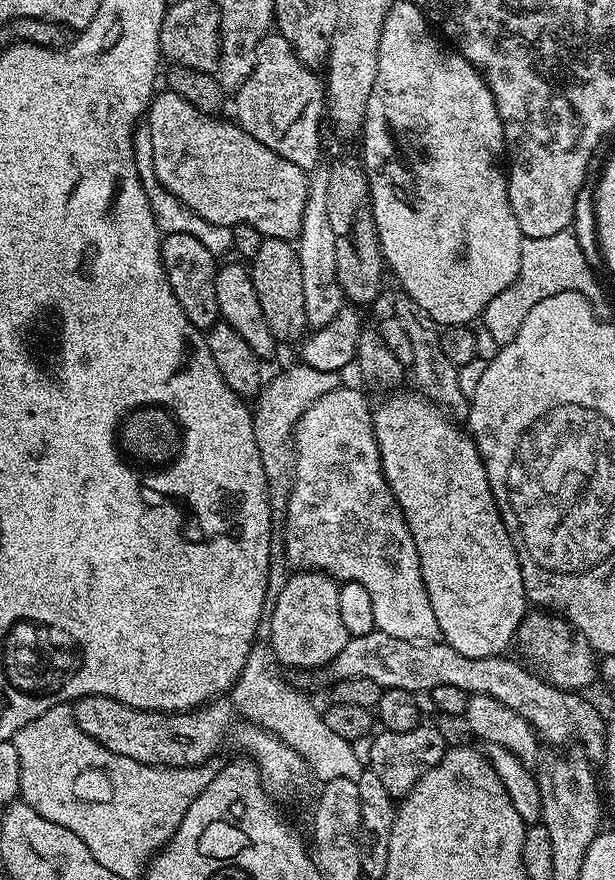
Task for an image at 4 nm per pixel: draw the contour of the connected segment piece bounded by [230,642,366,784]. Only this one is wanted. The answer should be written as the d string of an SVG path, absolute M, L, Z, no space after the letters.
M253 643L250 654L246 658L246 666L242 666L242 674L234 682L230 699L233 709L240 712L249 721L249 725L263 728L265 732L275 734L279 740L286 742L303 757L311 772L319 783L345 778L358 781L364 772L365 765L351 741L339 737L324 720L323 713L296 688L291 688L280 677L278 661L267 643Z

